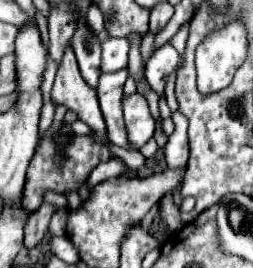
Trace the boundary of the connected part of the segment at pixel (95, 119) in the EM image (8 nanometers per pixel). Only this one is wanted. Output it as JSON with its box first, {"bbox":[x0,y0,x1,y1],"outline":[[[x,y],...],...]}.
{"bbox":[51,47,107,143],"outline":[[[67,47],[65,55],[59,63],[57,77],[55,77],[55,83],[51,89],[51,97],[53,97],[53,103],[67,105],[71,111],[75,111],[79,115],[79,119],[93,129],[95,141],[101,141],[101,143],[107,141],[105,121],[99,111],[97,93],[95,93],[95,89],[87,87],[87,83],[83,81],[71,47]]]}

